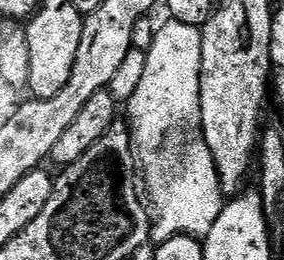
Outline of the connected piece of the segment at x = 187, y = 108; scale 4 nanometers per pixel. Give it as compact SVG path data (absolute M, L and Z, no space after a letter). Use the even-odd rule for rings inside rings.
M174 21L160 26L147 51L145 74L137 93L126 100L132 115L129 127L137 155L143 158L147 174L147 191L153 208L151 239L164 243L178 235L204 237L221 213L225 196L213 157L203 140L201 127L201 41L203 32L193 25ZM155 206L155 211L154 207Z

